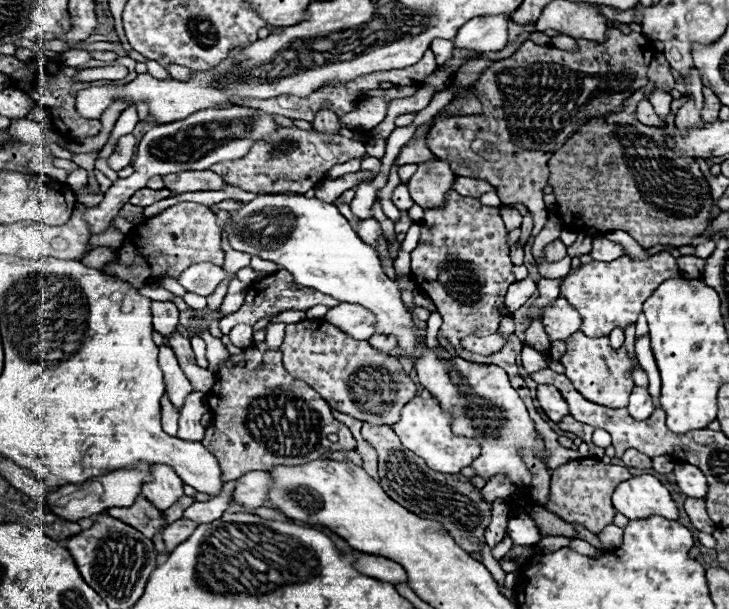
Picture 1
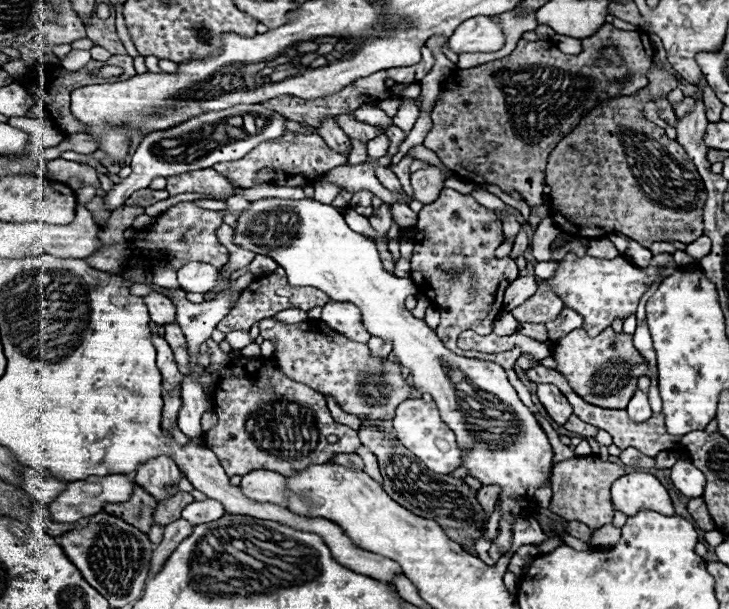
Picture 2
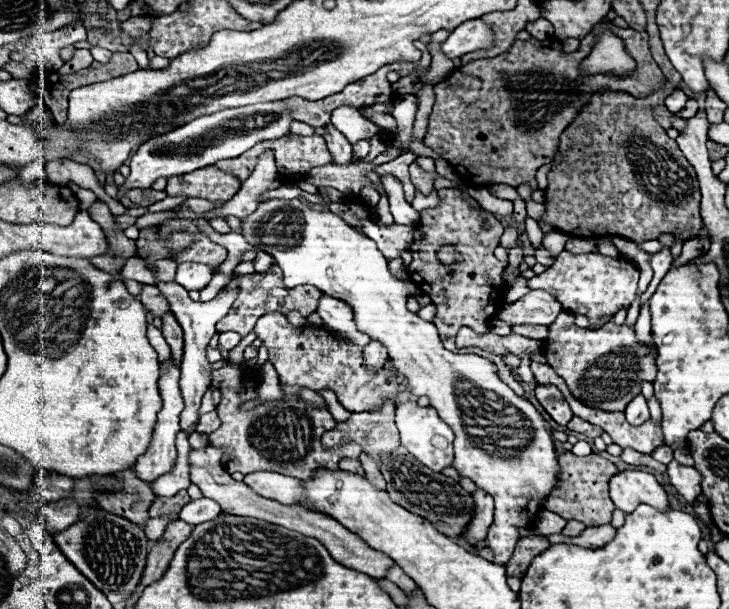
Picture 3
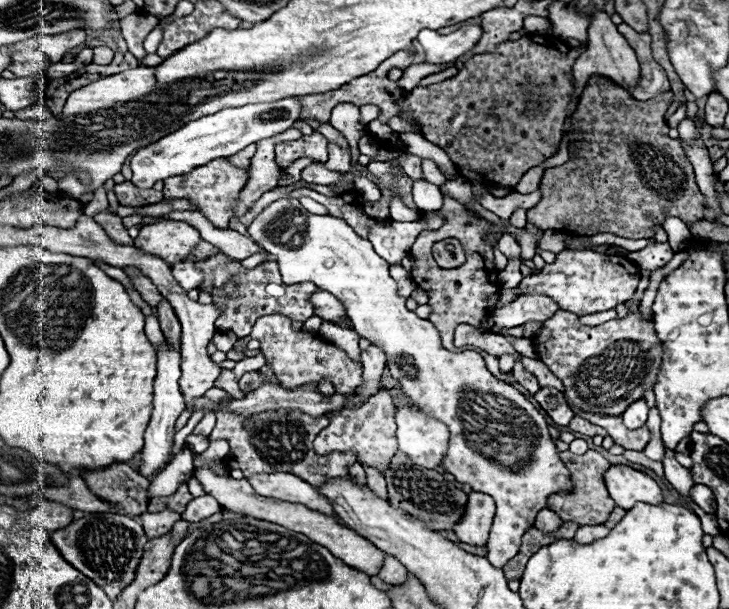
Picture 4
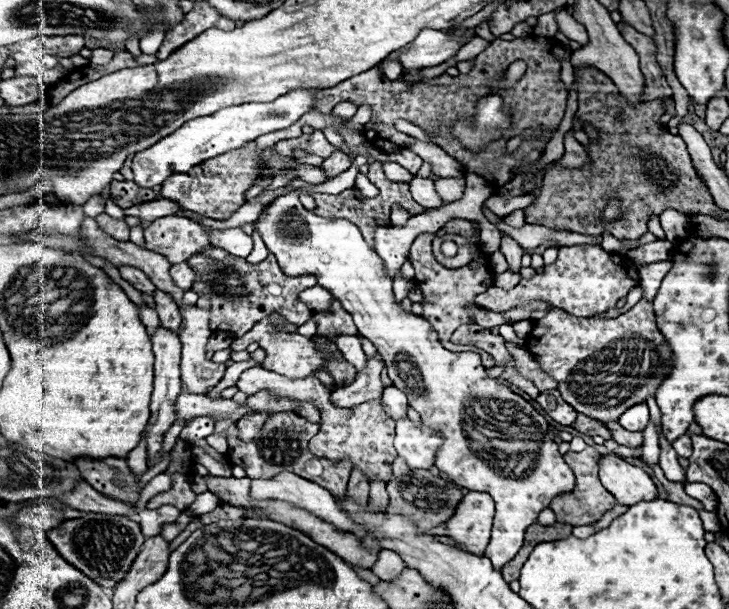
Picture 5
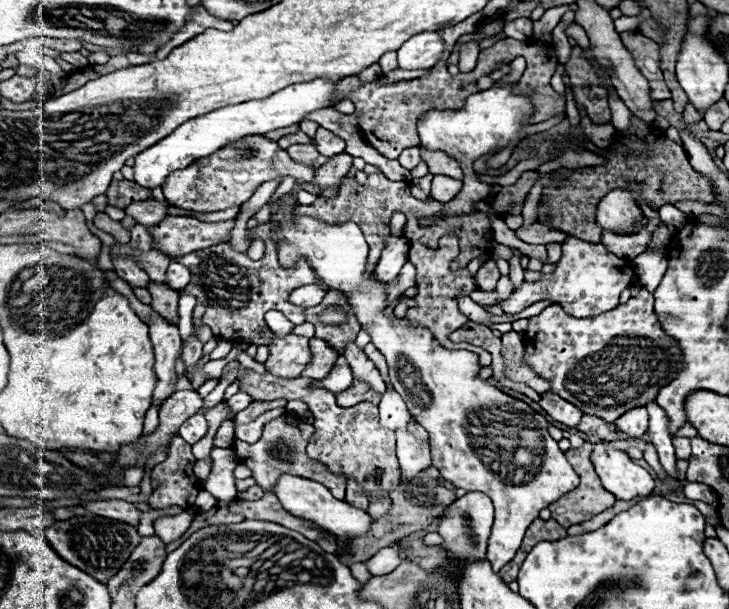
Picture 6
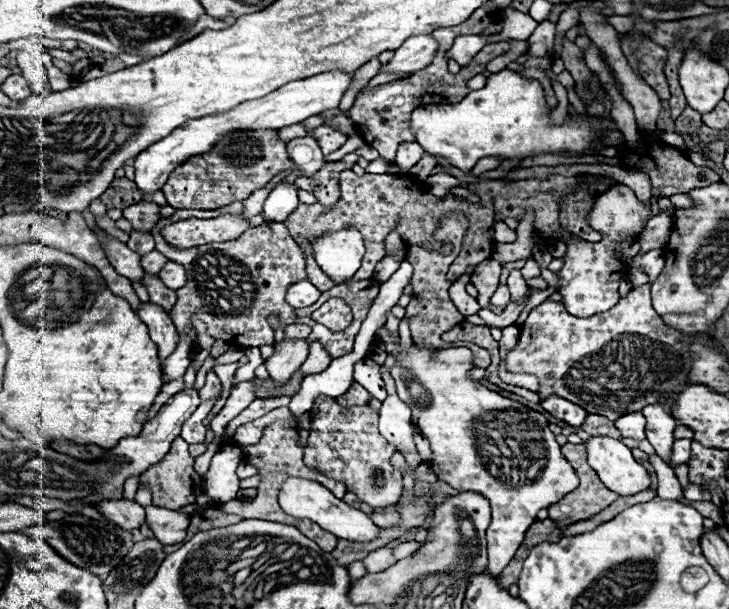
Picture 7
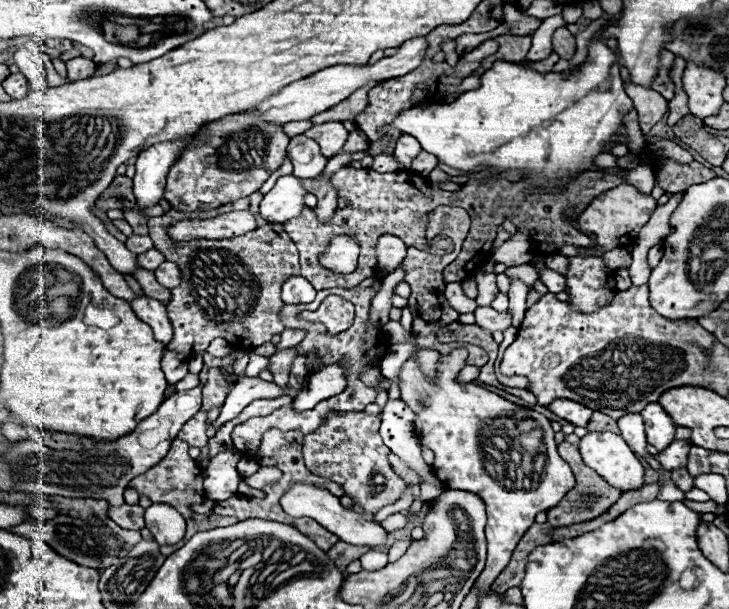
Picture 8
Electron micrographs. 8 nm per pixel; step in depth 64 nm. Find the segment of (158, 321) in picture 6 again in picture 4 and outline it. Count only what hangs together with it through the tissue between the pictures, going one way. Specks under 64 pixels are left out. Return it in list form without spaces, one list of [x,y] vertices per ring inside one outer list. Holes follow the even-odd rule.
[[[164,340],[160,348],[156,348],[156,354],[158,354],[158,366],[156,366],[156,380],[154,380],[154,410],[152,410],[152,420],[144,432],[142,462],[138,468],[142,476],[150,476],[156,468],[160,468],[168,460],[168,454],[174,444],[174,424],[184,410],[184,396],[180,394],[180,386],[178,386],[180,354],[178,350],[172,348],[172,344],[168,344],[168,340]]]

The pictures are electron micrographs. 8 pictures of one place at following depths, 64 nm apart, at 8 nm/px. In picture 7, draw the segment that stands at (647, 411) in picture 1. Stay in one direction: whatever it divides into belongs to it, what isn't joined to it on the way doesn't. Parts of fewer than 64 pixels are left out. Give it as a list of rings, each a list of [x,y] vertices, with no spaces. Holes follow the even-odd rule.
[[[630,412],[622,418],[616,420],[616,428],[622,432],[622,438],[632,438],[632,440],[644,440],[644,426],[646,420],[642,412]]]

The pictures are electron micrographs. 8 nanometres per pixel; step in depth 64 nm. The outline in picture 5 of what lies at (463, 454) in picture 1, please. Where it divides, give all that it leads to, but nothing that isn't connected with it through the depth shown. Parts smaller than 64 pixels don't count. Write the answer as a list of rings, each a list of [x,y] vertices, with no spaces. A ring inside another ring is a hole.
[[[408,418],[396,424],[396,452],[408,464],[408,468],[422,468],[428,470],[434,466],[434,454],[440,448],[442,438],[434,434],[424,424],[416,428]]]

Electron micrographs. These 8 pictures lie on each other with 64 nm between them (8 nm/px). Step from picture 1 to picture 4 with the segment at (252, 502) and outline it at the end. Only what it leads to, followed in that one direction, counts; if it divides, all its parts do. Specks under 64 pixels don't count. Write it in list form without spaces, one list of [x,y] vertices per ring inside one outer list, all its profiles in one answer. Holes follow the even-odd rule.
[[[276,472],[276,474],[254,474],[248,478],[252,488],[258,496],[264,498],[276,498],[284,502],[296,502],[304,504],[306,508],[312,508],[316,512],[322,512],[326,516],[332,516],[342,524],[342,520],[334,514],[330,500],[318,492],[316,486],[304,482],[298,476],[292,476],[290,472]]]

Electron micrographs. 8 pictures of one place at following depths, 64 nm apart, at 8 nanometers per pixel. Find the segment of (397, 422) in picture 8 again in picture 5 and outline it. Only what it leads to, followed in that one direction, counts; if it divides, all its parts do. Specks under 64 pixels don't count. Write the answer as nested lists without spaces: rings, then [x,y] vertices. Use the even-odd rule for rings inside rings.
[[[394,386],[384,388],[382,408],[384,408],[384,412],[386,412],[394,422],[402,420],[402,416],[406,416],[406,412],[408,412],[406,394],[404,394],[404,392],[398,392],[398,388],[394,388]]]

